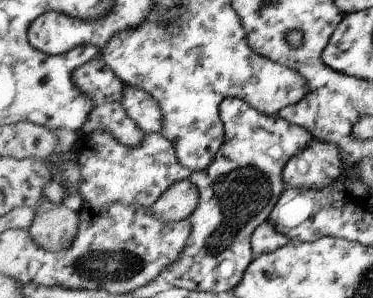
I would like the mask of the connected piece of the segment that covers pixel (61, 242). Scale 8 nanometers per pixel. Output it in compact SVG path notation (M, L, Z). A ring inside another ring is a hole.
M47 202L38 209L38 217L32 226L31 234L34 241L45 250L66 253L74 248L80 226L82 214L68 207L65 203L56 206Z

